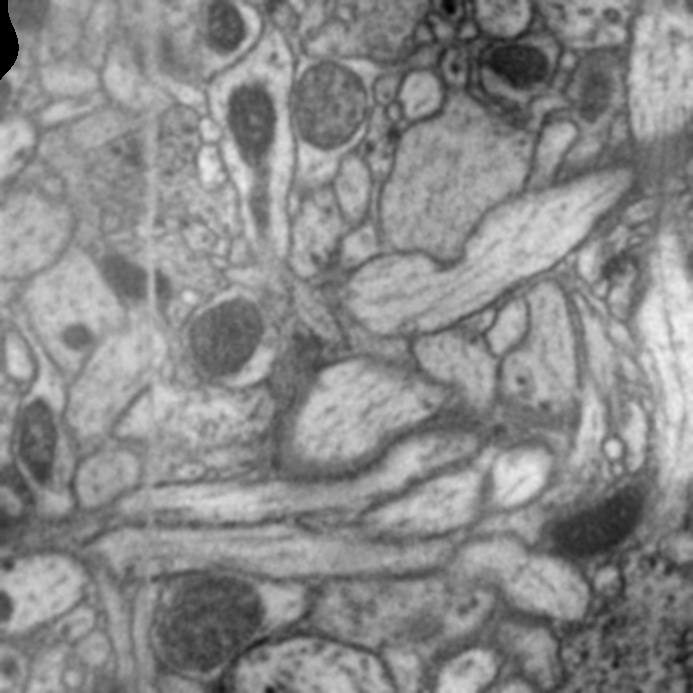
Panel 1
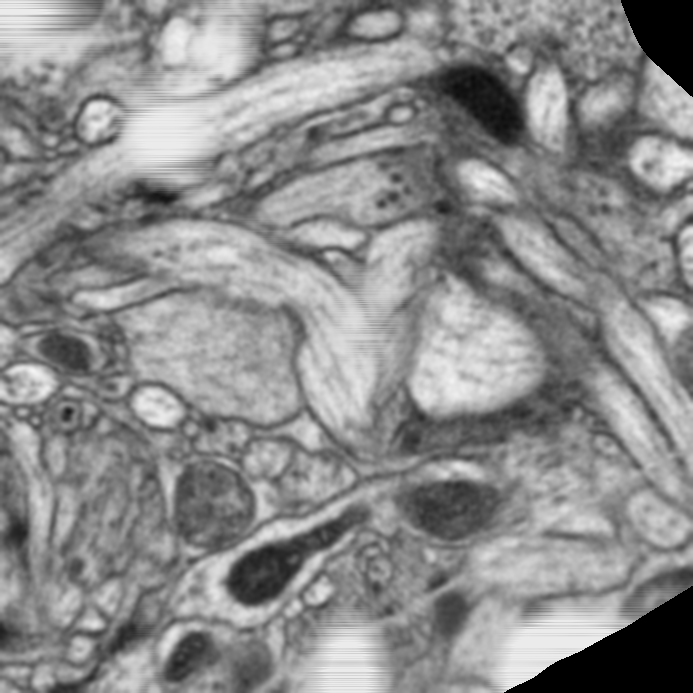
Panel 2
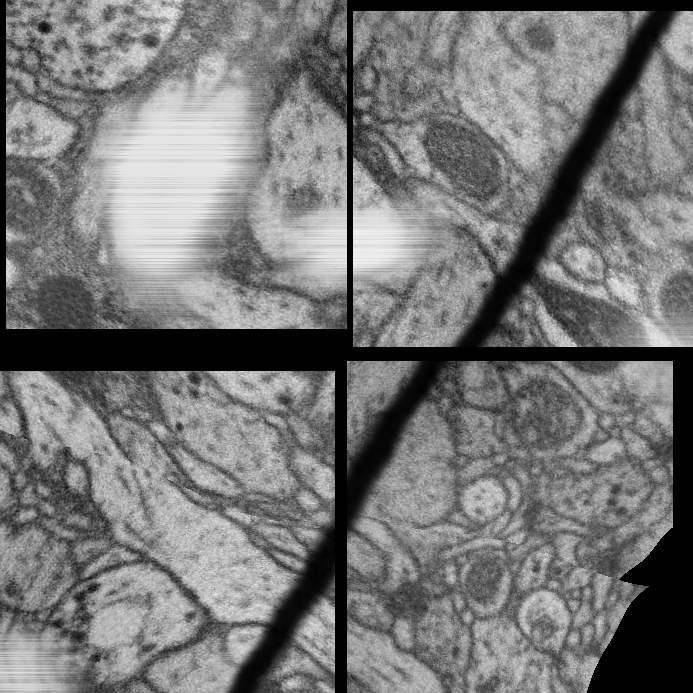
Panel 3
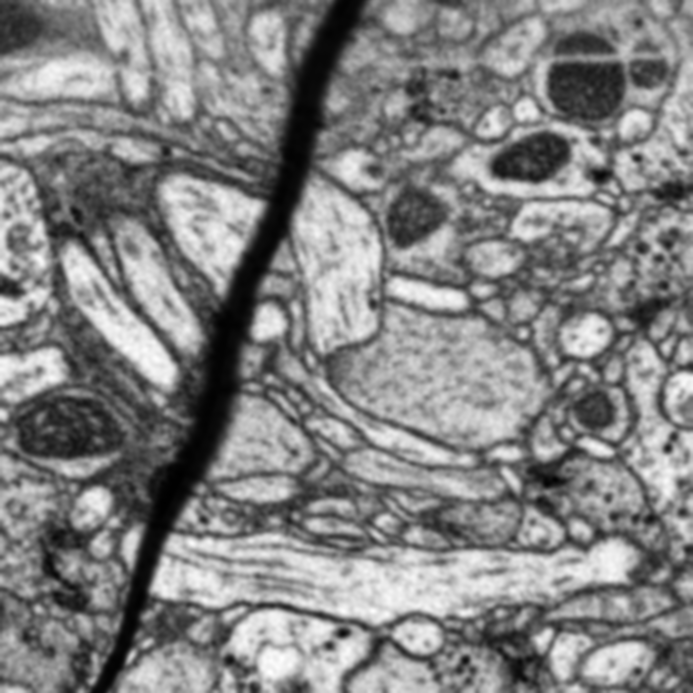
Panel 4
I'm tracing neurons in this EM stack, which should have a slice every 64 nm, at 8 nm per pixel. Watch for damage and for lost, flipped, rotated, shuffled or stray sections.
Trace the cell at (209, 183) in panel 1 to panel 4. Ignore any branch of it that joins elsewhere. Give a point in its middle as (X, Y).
(496, 124)

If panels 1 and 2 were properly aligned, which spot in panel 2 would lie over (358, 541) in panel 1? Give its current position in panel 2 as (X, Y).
(588, 290)

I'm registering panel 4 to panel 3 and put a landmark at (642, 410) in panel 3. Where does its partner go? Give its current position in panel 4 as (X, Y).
(620, 171)

